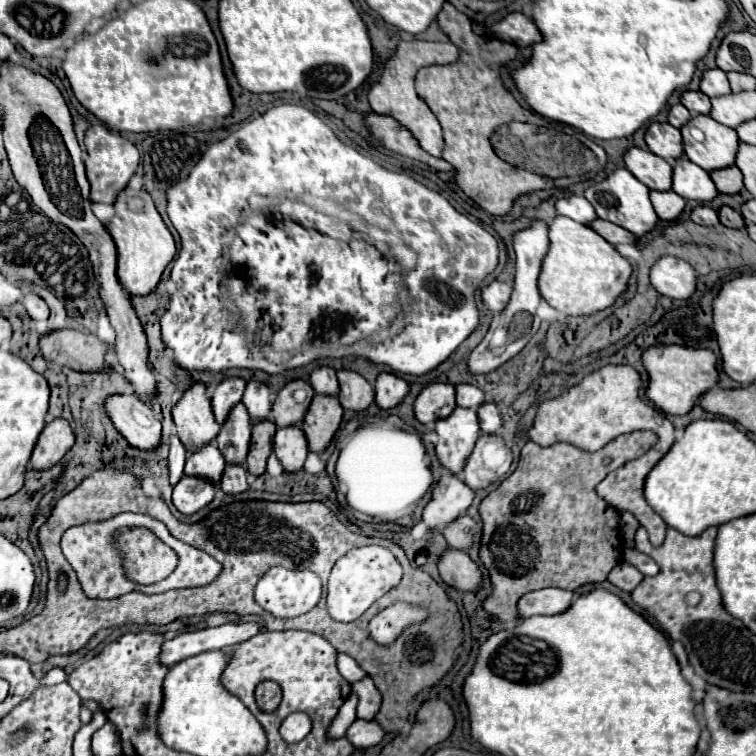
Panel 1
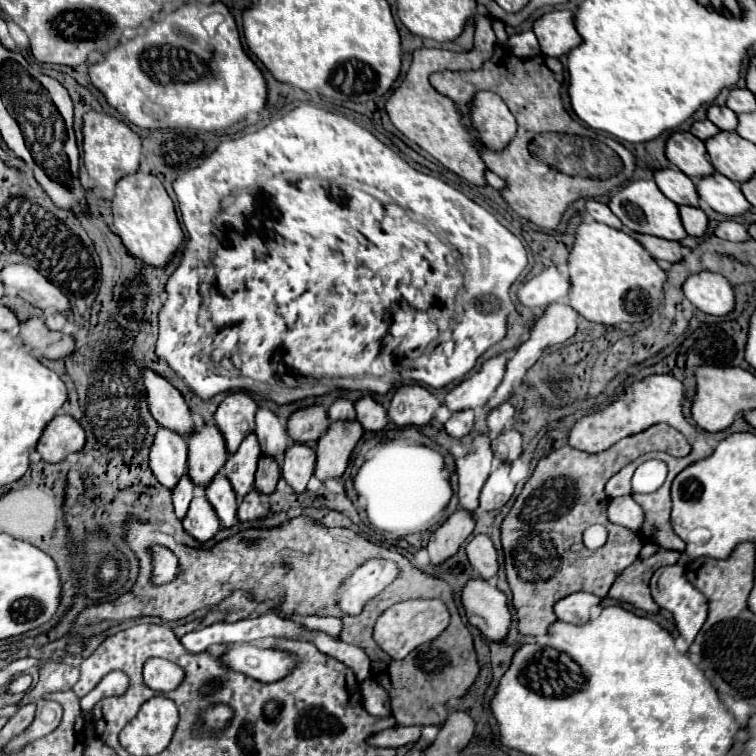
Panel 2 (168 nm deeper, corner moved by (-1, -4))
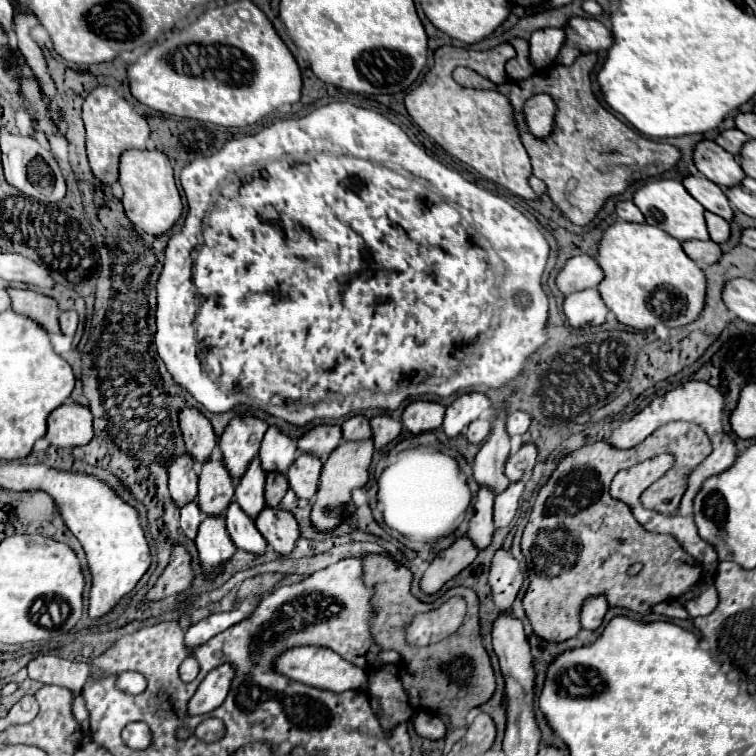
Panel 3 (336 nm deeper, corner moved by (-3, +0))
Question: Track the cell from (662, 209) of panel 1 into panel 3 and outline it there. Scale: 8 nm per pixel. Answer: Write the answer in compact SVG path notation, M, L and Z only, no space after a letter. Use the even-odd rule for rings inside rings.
M705 211L705 225L707 225L711 241L715 241L715 243L727 241L727 237L729 237L729 223L723 217Z

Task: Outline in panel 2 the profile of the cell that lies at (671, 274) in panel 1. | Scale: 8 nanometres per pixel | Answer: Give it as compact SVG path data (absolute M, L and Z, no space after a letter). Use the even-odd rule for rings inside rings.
M697 273L685 281L683 289L685 297L703 313L723 317L735 309L735 289L719 273Z

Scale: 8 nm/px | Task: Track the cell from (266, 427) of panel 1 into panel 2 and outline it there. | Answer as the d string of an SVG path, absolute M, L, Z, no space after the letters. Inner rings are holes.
M263 455L259 459L259 467L257 467L257 475L255 475L255 489L263 495L271 495L275 491L279 477L281 477L281 471L279 471L277 461Z

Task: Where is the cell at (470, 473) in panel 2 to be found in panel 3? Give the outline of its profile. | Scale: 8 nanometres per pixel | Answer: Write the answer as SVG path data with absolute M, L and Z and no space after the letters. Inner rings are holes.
M479 485L477 499L473 505L475 515L469 519L469 537L475 541L477 549L483 549L491 543L493 525L493 497L495 493L487 485Z

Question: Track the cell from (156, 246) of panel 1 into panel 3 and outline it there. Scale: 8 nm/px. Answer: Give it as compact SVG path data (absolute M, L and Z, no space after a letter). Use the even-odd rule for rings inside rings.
M127 151L119 165L119 183L123 187L121 203L125 207L127 219L135 229L151 233L155 237L173 229L181 217L181 197L173 179L173 167L161 151Z

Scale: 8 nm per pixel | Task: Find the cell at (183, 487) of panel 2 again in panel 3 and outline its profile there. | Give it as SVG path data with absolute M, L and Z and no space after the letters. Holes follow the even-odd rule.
M195 501L181 507L181 529L189 539L195 539L195 533L197 533L201 519L203 519L203 513Z

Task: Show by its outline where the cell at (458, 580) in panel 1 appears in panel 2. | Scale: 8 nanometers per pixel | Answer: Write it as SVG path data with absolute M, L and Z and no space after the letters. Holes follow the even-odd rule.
M471 579L463 589L463 605L471 625L479 627L485 639L503 643L513 617L507 607L507 597L495 587L493 581Z

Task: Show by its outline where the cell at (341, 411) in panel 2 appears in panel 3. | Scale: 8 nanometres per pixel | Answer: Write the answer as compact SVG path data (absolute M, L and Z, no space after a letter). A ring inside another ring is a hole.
M351 415L341 423L345 441L363 441L371 437L371 425L365 415Z

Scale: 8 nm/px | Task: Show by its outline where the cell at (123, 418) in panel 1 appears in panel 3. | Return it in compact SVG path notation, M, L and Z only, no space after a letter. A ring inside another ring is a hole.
M189 453L179 455L167 465L169 475L169 493L173 501L181 507L187 501L195 501L197 497L197 473L195 473L195 461Z

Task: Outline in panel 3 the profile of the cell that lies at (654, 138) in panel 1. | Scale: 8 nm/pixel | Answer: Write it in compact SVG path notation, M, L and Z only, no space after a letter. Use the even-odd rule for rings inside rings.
M701 139L693 149L695 167L717 185L737 185L745 173L731 153L719 147L715 141Z

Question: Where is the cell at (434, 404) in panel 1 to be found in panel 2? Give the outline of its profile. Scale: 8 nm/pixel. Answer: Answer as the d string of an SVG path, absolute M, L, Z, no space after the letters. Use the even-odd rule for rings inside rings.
M461 411L461 413L455 413L447 423L445 423L445 429L451 437L455 439L463 439L467 437L471 431L473 431L473 421L475 421L475 415L473 411Z

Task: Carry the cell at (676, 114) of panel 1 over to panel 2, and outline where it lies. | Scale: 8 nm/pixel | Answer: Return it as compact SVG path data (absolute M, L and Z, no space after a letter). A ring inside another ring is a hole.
M699 121L699 123L695 123L693 127L691 127L691 133L695 135L695 137L699 137L699 139L703 139L703 141L707 141L709 137L715 137L717 133L719 133L719 129L717 129L717 125L713 125L711 121Z

